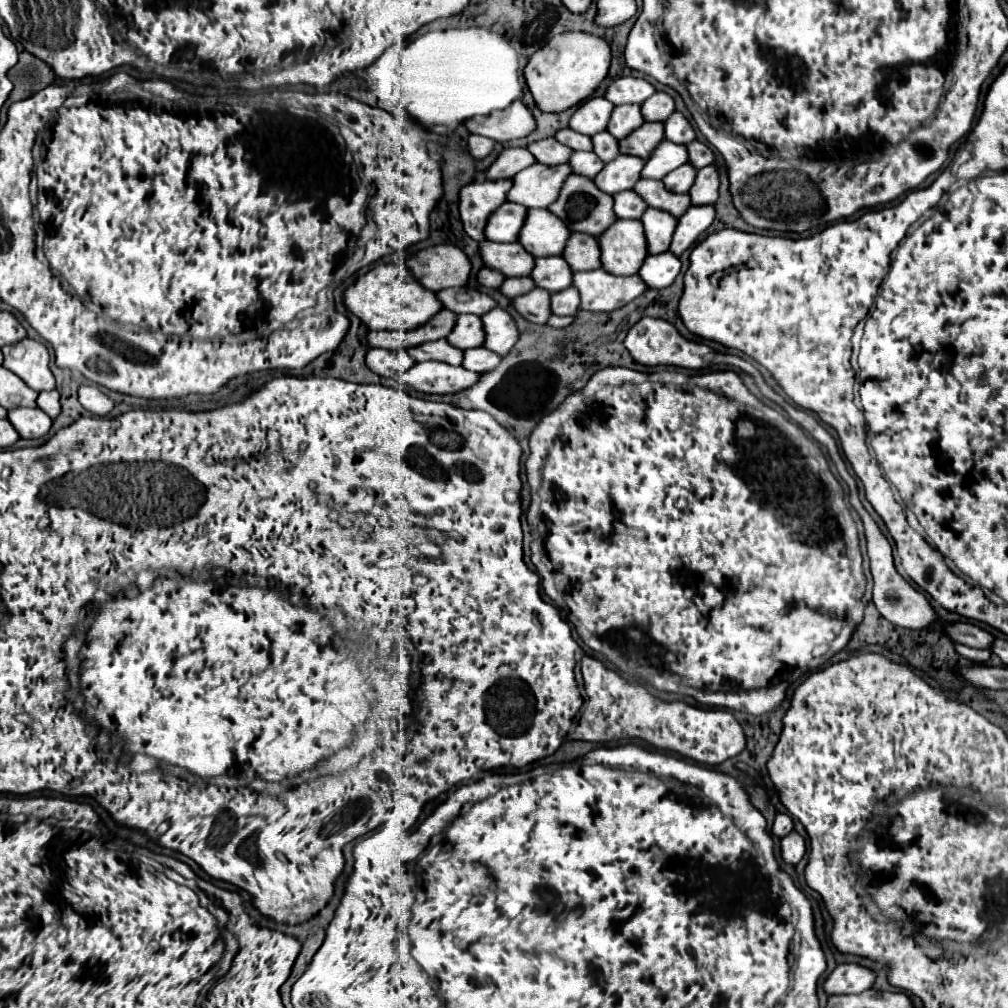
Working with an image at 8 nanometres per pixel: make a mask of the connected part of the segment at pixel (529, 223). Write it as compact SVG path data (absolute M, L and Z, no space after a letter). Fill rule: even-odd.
M547 208L527 210L527 220L521 228L519 242L525 246L529 254L539 256L559 256L563 254L563 246L567 246L567 238L571 230L555 218Z

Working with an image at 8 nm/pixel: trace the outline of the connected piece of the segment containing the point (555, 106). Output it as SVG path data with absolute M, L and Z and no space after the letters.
M563 32L539 48L525 66L527 86L543 112L563 112L589 98L603 82L611 64L611 46L589 32Z

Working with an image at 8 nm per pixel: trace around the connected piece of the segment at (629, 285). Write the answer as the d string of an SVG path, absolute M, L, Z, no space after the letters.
M603 268L575 272L573 286L581 294L581 308L591 312L613 312L647 290L639 274L615 276Z

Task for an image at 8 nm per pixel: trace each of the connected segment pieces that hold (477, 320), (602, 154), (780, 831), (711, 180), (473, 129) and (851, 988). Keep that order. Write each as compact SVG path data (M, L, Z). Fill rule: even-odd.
M461 314L457 324L455 324L455 330L451 330L447 340L453 346L459 346L461 350L483 346L483 322L481 322L481 316Z
M599 132L599 134L595 134L593 142L595 142L595 154L603 162L611 162L615 156L619 156L619 140L611 138L611 134Z
M779 812L777 818L775 818L775 822L773 822L773 826L771 826L771 832L773 832L775 836L783 838L783 836L789 834L791 830L793 830L793 820L791 820L791 816Z
M715 164L705 166L703 170L697 172L695 184L689 190L691 204L701 206L701 204L711 204L719 198L719 168Z
M515 100L511 106L507 106L507 110L497 110L495 114L479 118L469 118L465 126L471 134L481 134L493 138L495 142L523 138L537 128L533 112L521 100Z
M845 962L845 964L839 964L829 974L823 988L829 996L831 994L861 994L875 984L875 978L877 974L873 970L855 962Z

